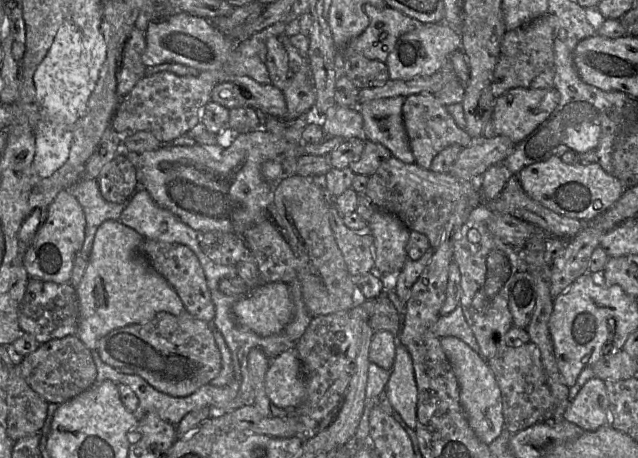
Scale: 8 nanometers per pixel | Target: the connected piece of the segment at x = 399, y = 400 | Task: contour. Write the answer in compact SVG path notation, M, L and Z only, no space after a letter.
M399 337L395 338L396 354L386 392L394 410L413 430L417 425L418 389L413 363Z

